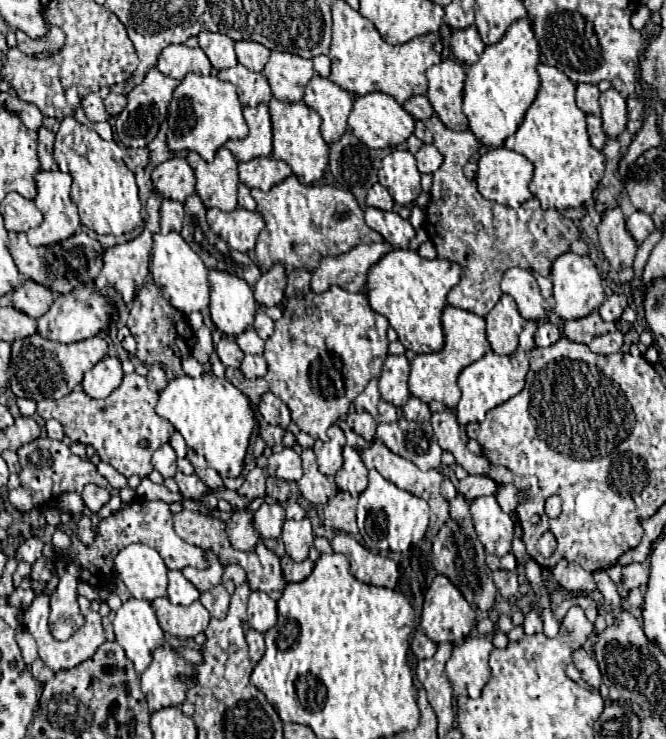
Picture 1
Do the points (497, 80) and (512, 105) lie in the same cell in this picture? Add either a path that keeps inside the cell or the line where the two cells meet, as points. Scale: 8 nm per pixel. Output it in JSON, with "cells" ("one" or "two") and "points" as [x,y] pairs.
{"cells":"one","points":[[506,92]]}

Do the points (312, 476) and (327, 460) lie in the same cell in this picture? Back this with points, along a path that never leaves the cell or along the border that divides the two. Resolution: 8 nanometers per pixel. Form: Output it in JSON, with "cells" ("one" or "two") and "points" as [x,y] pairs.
{"cells":"two","points":[[313,449],[317,458],[318,468],[320,469],[320,472],[322,472],[322,474],[325,474],[327,477],[329,477],[330,480],[332,480]]}

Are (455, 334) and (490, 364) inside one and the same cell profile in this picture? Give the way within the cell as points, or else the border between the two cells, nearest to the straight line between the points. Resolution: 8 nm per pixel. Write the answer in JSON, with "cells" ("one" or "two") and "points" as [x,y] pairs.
{"cells":"two","points":[[456,414],[457,405],[461,398],[461,390],[457,383],[460,372],[466,366],[483,358],[487,351],[490,350]]}

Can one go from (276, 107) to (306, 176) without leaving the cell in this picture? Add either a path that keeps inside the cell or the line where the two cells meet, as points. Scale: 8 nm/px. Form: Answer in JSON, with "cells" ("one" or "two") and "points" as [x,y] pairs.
{"cells":"one","points":[[287,135],[307,158]]}

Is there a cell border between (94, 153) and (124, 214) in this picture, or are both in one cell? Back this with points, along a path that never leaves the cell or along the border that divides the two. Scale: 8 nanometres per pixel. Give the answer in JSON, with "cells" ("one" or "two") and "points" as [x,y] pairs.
{"cells":"one","points":[[108,213]]}

